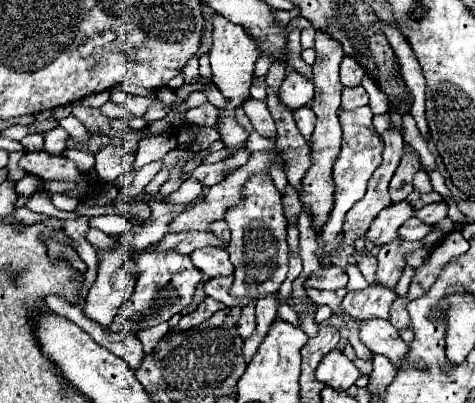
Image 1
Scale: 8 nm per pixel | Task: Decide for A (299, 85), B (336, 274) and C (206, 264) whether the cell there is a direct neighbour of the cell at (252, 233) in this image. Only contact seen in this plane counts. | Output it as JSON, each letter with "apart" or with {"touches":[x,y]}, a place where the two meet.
{"A":"apart","B":"apart","C":{"touches":[230,260]}}

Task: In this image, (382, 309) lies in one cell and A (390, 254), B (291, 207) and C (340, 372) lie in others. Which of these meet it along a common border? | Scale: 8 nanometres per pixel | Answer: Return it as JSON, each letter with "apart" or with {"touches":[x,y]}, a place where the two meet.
{"A":{"touches":[384,284]},"B":"apart","C":"apart"}

